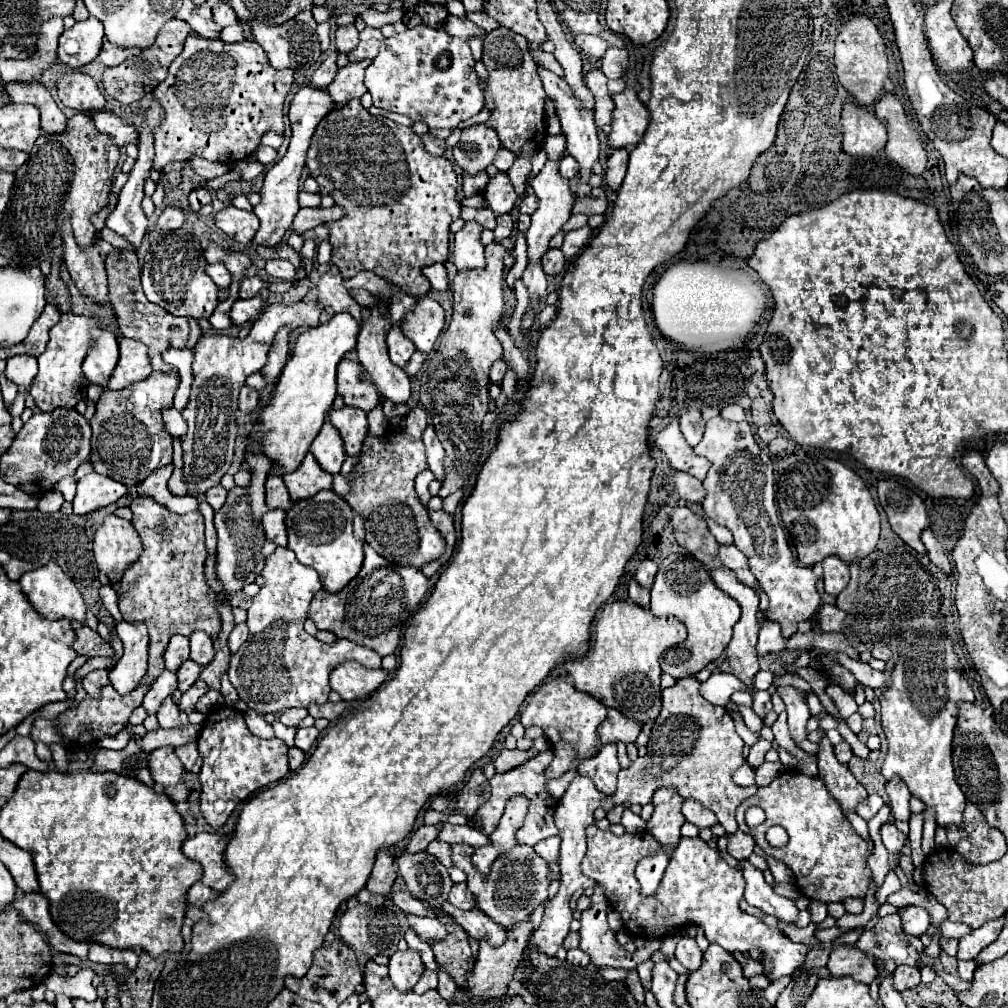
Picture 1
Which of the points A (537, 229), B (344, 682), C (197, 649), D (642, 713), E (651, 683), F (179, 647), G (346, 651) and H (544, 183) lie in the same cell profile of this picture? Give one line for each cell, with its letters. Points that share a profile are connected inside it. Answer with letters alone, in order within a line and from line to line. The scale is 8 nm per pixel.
A H
B
C
D E
F
G

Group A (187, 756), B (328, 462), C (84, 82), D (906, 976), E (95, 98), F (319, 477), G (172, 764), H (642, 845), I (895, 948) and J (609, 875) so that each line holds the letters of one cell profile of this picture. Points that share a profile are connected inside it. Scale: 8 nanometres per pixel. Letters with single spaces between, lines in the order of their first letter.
A
B
C E
D
F
G
H J
I

